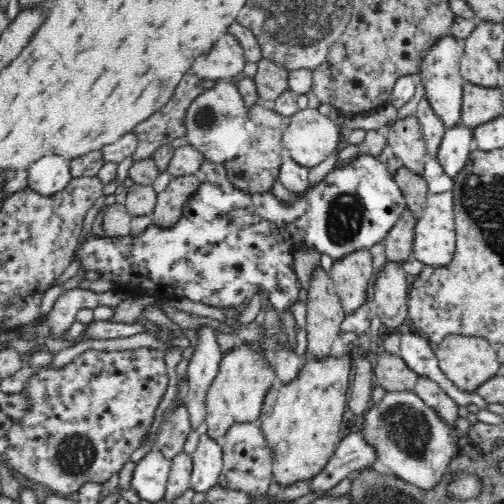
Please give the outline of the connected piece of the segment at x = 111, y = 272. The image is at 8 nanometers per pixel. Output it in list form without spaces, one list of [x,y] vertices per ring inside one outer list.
[[[358,155],[343,167],[332,167],[331,171],[323,176],[319,184],[312,186],[312,188],[310,188],[308,192],[305,191],[304,194],[295,194],[295,197],[292,198],[292,200],[288,200],[288,202],[278,200],[271,191],[250,194],[235,188],[230,182],[230,179],[228,179],[228,173],[226,173],[226,166],[224,166],[224,163],[213,163],[208,159],[203,159],[201,167],[195,172],[195,175],[200,181],[199,188],[197,192],[194,192],[194,195],[190,196],[190,200],[186,200],[185,206],[182,209],[182,216],[172,228],[158,228],[154,223],[151,223],[138,236],[126,235],[120,237],[95,236],[95,234],[91,232],[83,245],[74,250],[72,260],[79,259],[81,262],[80,268],[84,267],[86,272],[89,270],[96,270],[101,274],[100,278],[111,280],[114,287],[129,293],[138,293],[148,287],[156,287],[162,290],[168,286],[168,288],[172,288],[174,294],[178,296],[222,309],[234,308],[234,306],[246,306],[252,297],[259,294],[265,294],[265,302],[269,303],[269,306],[280,313],[289,311],[290,308],[294,306],[294,303],[299,301],[298,292],[300,292],[301,288],[300,280],[294,271],[294,253],[296,251],[300,250],[300,248],[318,250],[321,254],[328,254],[333,260],[338,260],[338,258],[342,258],[342,256],[346,256],[346,254],[350,254],[350,252],[362,250],[364,248],[370,249],[374,244],[378,244],[378,242],[382,242],[382,240],[386,238],[386,235],[390,232],[390,228],[400,220],[402,213],[408,208],[405,197],[395,181],[393,172],[390,172],[386,163],[380,162],[377,157],[372,155]]]

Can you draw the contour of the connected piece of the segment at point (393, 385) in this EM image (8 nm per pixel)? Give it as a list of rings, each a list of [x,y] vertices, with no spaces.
[[[382,350],[373,370],[374,381],[383,386],[387,392],[402,392],[413,390],[416,386],[418,374],[406,364],[402,357]]]

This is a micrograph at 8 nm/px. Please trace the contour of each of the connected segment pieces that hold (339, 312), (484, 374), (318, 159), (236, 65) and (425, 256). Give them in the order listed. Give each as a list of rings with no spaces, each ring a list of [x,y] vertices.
[[[320,265],[316,266],[312,272],[306,306],[307,352],[310,352],[316,359],[326,358],[330,354],[334,340],[340,335],[340,324],[347,313],[342,308],[340,297],[333,287],[331,274],[326,273]]]
[[[449,335],[440,344],[434,346],[439,367],[460,390],[475,392],[487,379],[496,376],[501,362],[497,359],[497,349],[482,337]]]
[[[308,107],[299,110],[288,119],[290,124],[287,125],[286,132],[282,134],[282,144],[287,152],[287,157],[294,160],[294,162],[309,169],[324,162],[338,148],[341,127],[336,126],[324,114],[320,114],[318,109]]]
[[[226,34],[218,44],[214,44],[204,60],[192,64],[192,72],[203,80],[227,81],[243,72],[246,62],[238,39],[233,34]]]
[[[451,190],[430,193],[427,206],[417,219],[412,257],[424,265],[447,265],[455,252],[454,196]]]

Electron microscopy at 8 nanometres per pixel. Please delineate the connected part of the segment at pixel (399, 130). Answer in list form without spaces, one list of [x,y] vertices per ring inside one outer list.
[[[412,115],[396,120],[386,136],[391,154],[402,160],[408,170],[422,175],[428,151],[417,117]]]

